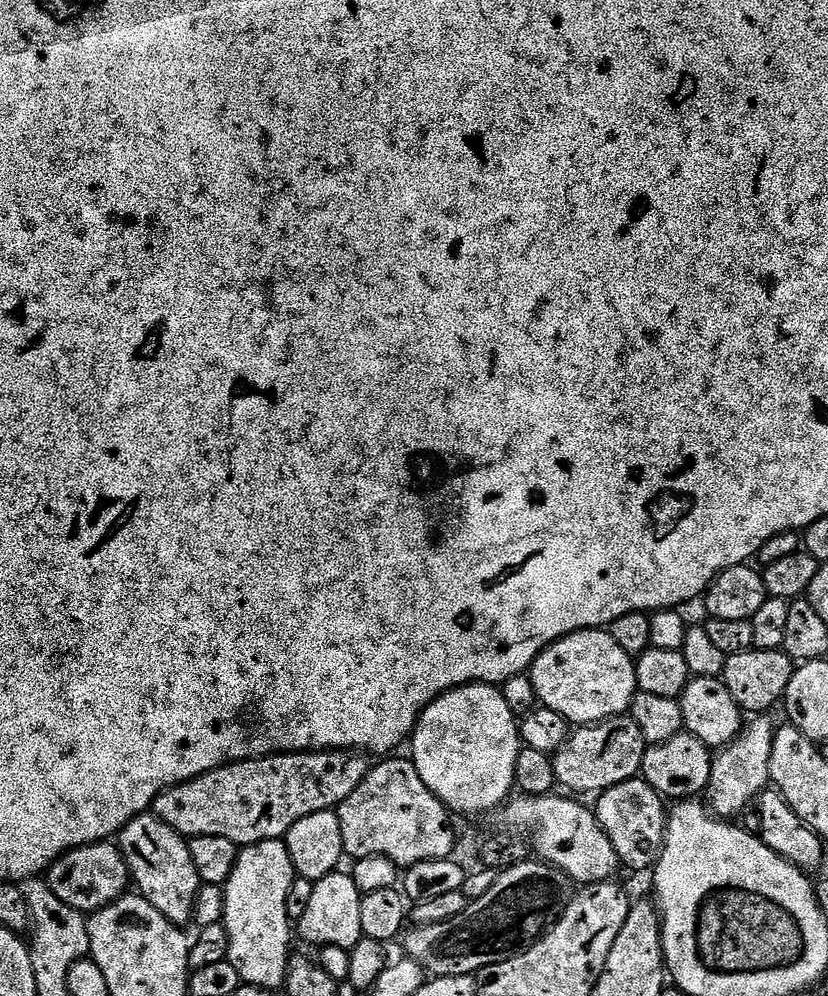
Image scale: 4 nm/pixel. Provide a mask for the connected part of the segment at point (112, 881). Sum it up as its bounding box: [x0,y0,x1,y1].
[46,839,130,914]

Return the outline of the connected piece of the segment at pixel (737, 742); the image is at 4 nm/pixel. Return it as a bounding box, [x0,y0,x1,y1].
[706,732,774,814]

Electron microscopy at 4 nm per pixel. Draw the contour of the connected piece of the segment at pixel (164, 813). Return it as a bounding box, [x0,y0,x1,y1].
[151,750,370,846]

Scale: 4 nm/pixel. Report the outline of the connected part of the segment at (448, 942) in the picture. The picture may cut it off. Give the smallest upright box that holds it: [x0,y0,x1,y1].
[427,858,574,977]

